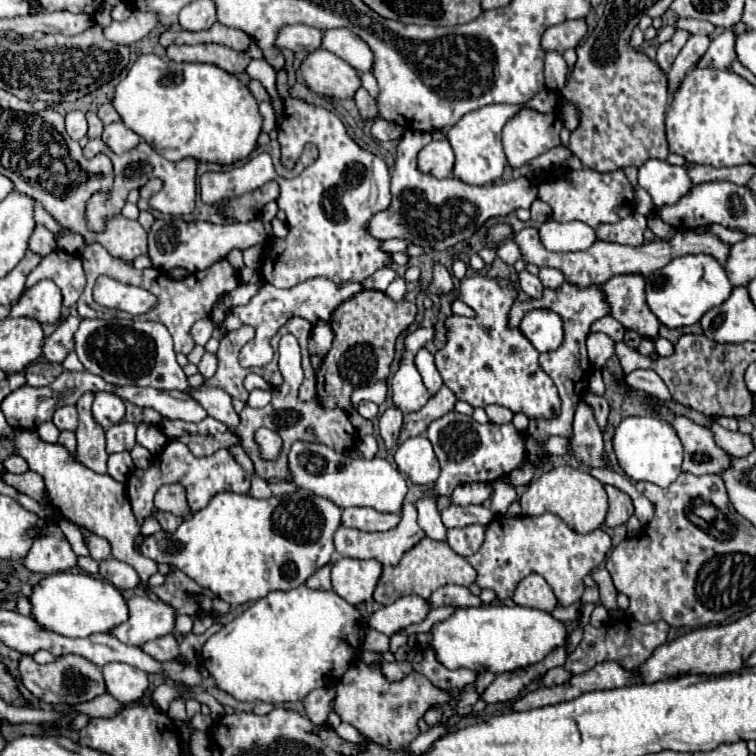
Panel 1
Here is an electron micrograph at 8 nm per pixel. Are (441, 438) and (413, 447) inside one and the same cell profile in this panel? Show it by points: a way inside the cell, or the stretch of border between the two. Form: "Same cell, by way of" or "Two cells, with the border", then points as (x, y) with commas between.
Two cells, with the border (425, 435), (432, 443), (441, 466), (440, 477), (433, 486)

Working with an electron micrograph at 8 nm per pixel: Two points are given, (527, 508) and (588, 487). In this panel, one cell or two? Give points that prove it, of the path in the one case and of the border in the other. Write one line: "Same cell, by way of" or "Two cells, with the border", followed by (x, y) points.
Same cell, by way of (556, 497)

